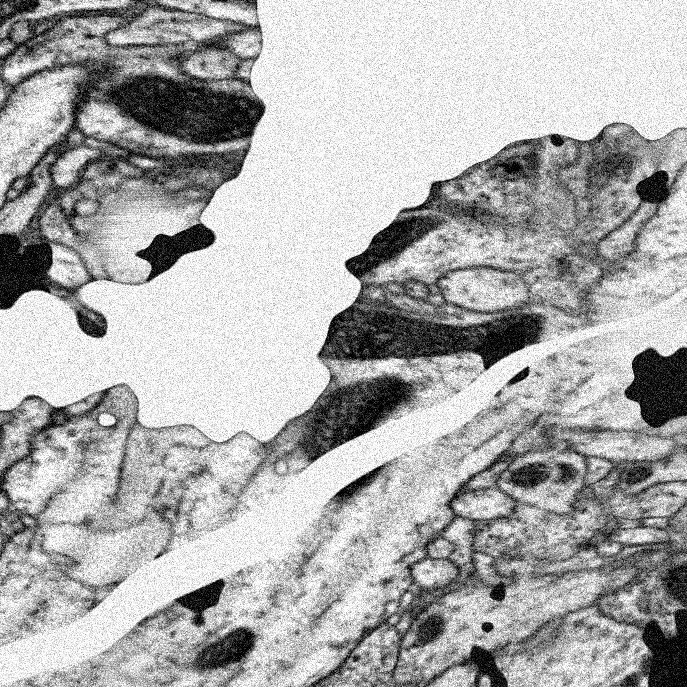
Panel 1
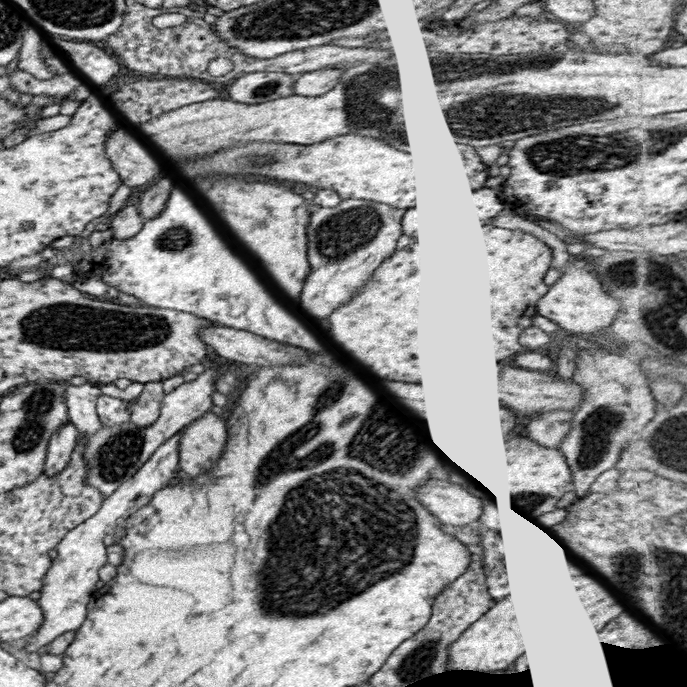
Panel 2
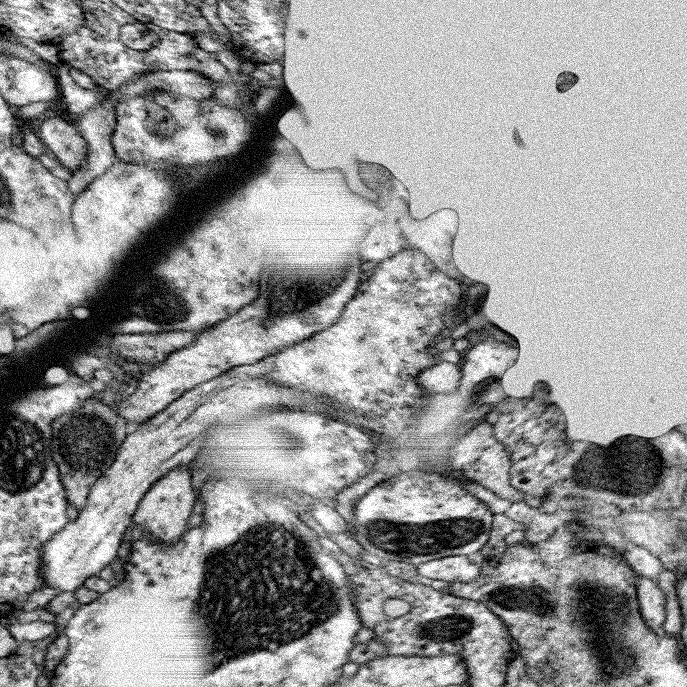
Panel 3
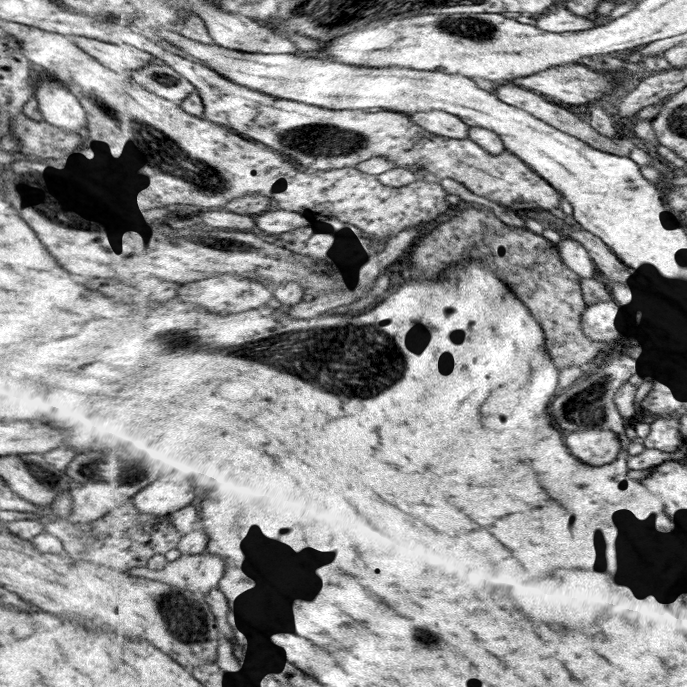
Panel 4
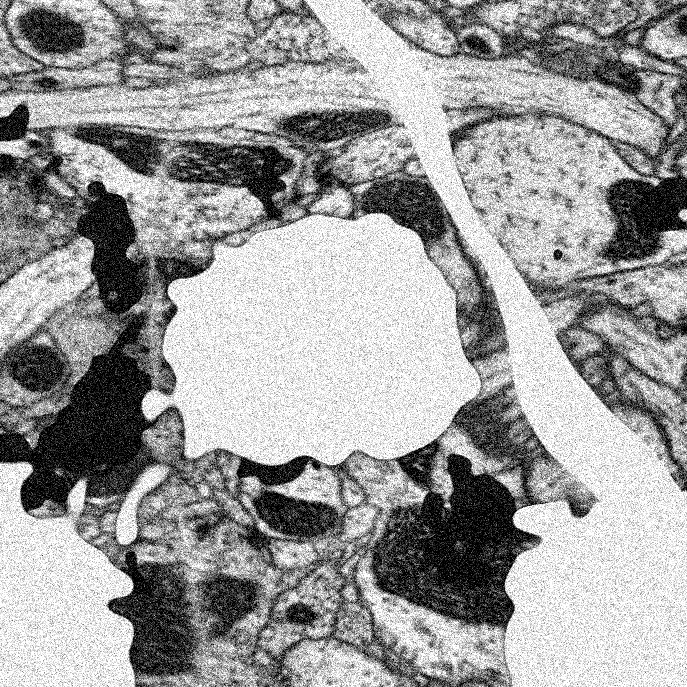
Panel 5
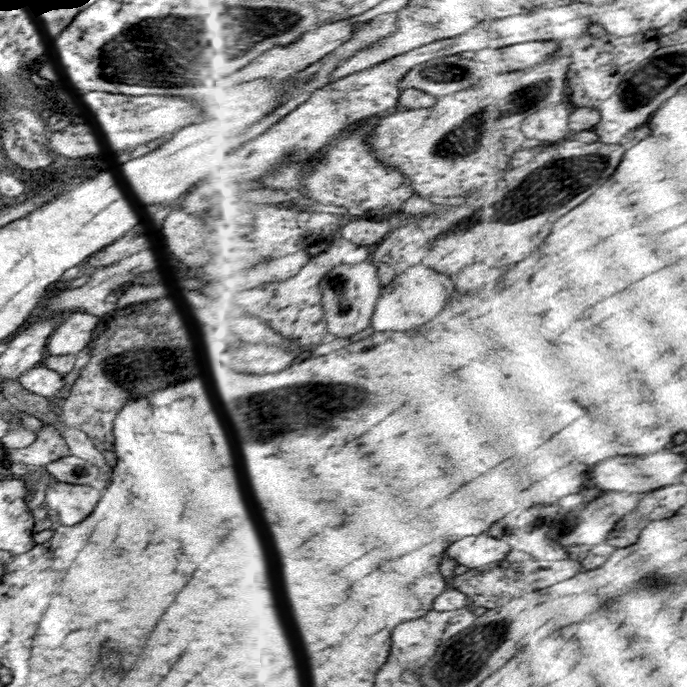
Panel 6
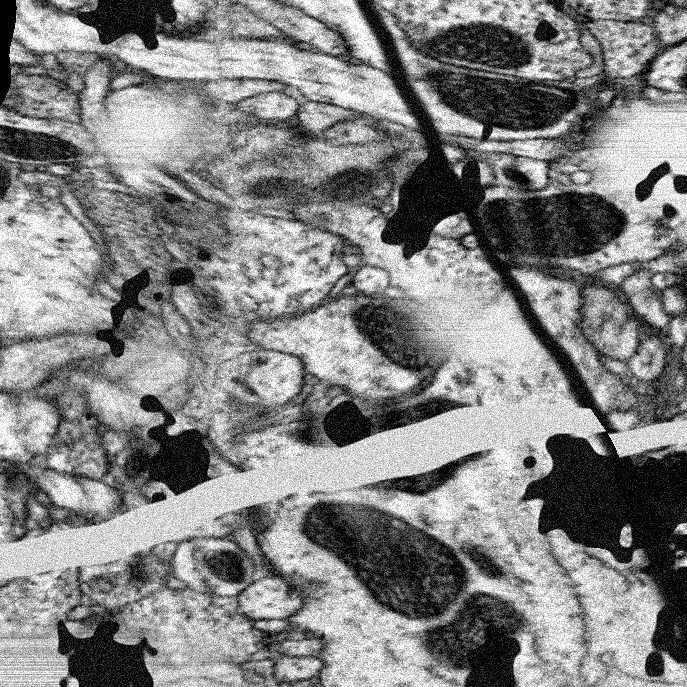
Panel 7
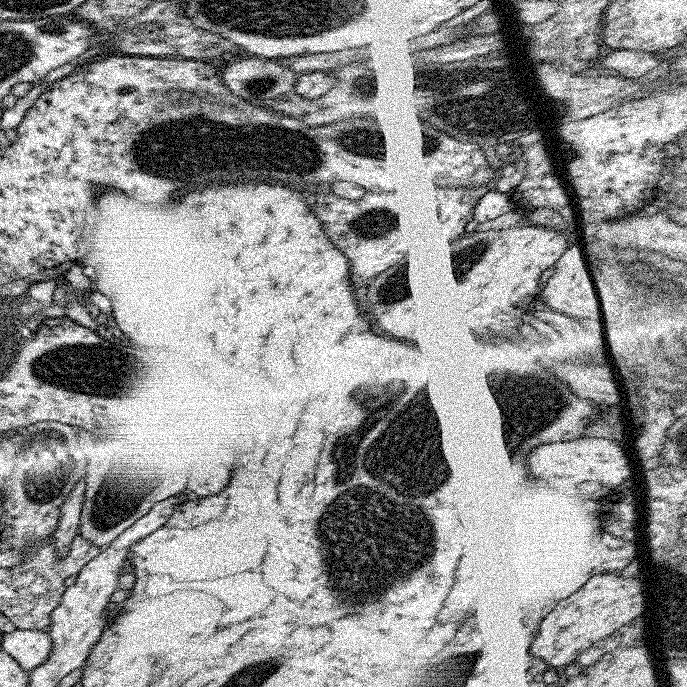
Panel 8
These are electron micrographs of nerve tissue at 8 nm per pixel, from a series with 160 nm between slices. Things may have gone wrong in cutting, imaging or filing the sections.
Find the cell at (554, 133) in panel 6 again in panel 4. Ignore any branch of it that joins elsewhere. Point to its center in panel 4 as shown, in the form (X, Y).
(56, 105)

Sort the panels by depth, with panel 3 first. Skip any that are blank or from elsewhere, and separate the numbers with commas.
3, 5, 2, 8, 7, 1, 4, 6

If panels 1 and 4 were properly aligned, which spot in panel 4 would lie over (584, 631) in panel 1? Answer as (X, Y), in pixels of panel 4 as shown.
(53, 641)

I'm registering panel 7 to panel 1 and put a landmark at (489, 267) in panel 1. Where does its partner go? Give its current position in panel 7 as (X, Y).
(272, 345)

